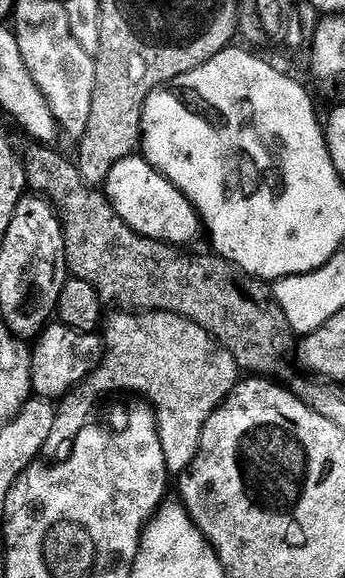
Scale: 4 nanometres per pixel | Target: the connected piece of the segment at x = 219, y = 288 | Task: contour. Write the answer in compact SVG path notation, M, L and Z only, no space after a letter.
M33 144L29 150L29 158L27 154L27 161L25 162L25 173L27 175L27 186L30 191L36 192L52 202L57 210L57 215L61 218L61 227L65 233L65 255L67 256L67 264L69 265L70 275L79 280L87 280L87 284L91 284L91 288L95 288L95 292L99 292L102 303L108 304L109 302L121 312L148 312L151 310L158 310L167 314L174 314L180 318L191 320L195 324L199 324L199 328L206 330L216 342L221 343L225 349L231 352L231 356L237 361L238 367L246 375L249 376L273 376L273 373L280 368L285 362L285 357L289 353L294 353L295 350L295 335L291 324L287 324L287 316L283 316L283 308L279 308L279 304L275 300L272 289L262 279L252 278L250 274L245 274L232 262L226 262L220 256L209 254L189 254L193 252L182 252L180 249L174 248L168 242L156 242L150 238L144 238L141 234L135 233L132 228L127 225L122 218L117 215L115 208L109 199L105 197L100 189L86 185L83 176L77 170L77 163L72 157L64 158L57 150L48 150L48 145Z

